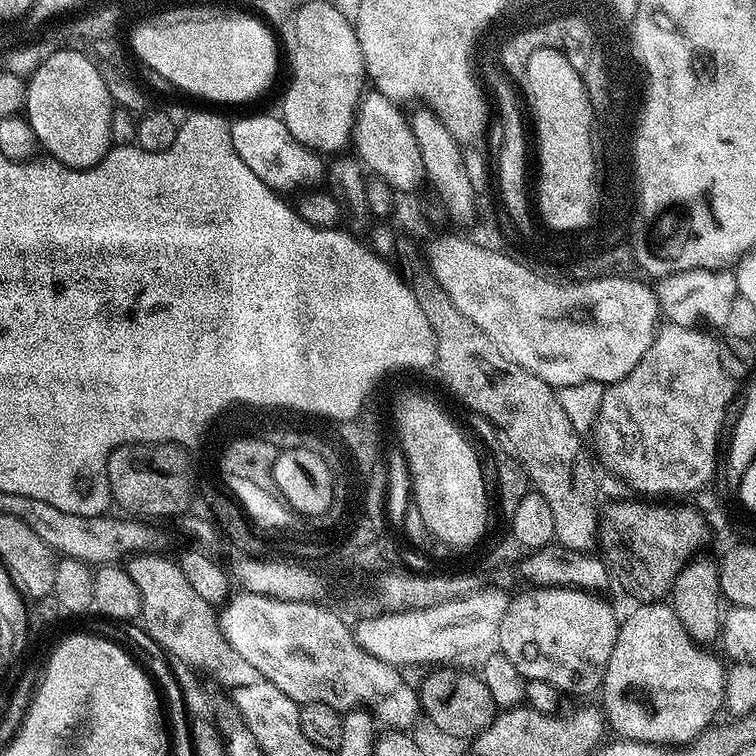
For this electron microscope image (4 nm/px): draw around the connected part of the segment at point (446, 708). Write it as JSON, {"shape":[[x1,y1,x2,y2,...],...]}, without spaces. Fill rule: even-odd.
{"shape":[[440,666,418,684,421,713,443,733,454,734,464,741,480,736,492,725,498,715,494,698,486,690,486,682,479,675,455,672,452,666]]}

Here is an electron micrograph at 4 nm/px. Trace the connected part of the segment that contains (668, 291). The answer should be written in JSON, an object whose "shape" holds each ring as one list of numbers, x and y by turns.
{"shape":[[715,268,674,272,663,277,655,285,654,291,660,303,663,319,669,324,687,328,704,324,724,324,732,316,732,307,738,304,735,275]]}

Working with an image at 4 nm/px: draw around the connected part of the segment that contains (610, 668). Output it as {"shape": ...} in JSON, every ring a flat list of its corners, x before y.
{"shape":[[640,602,635,605,636,609,628,617,619,621,616,629,616,645,610,654,610,662,604,671,604,683,602,693,604,692,604,704,602,703,602,712,606,717,607,723,616,731,617,737,625,740,637,740,643,744,655,744,657,746,669,746,668,744,681,744,687,746,692,743,698,736,704,735,709,731,712,719,724,708,724,674,725,665,720,665,714,657,711,656,707,647,696,644,686,634,682,622,678,622,678,614,674,614,671,603,668,602]]}

